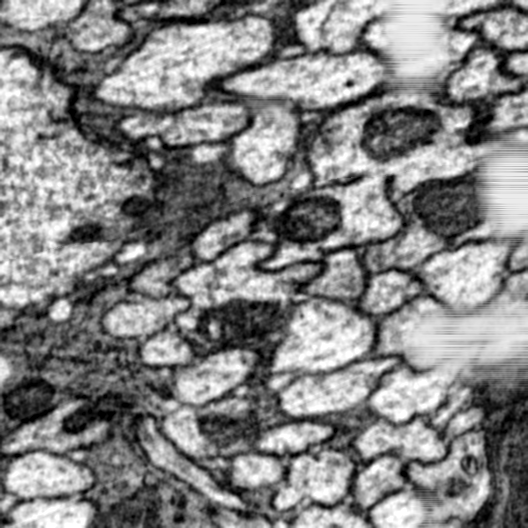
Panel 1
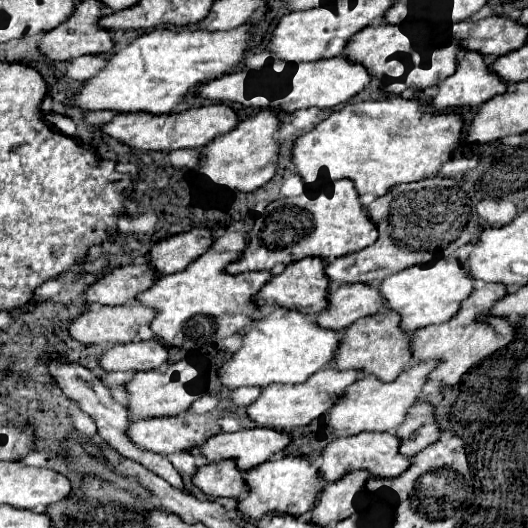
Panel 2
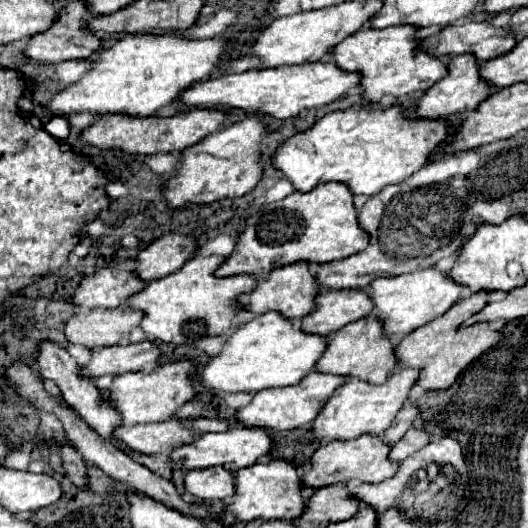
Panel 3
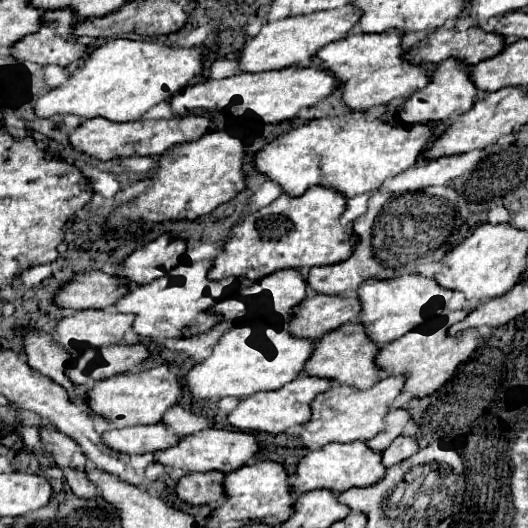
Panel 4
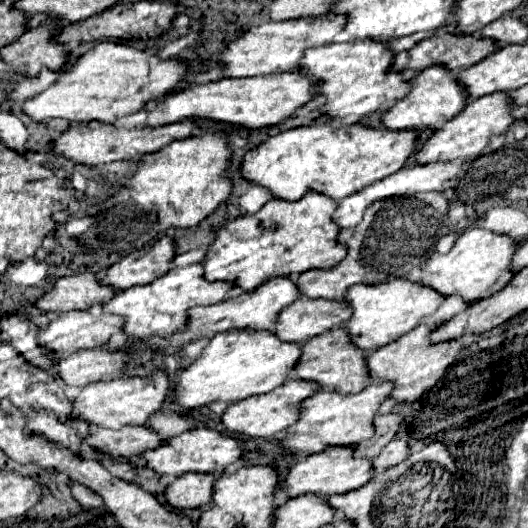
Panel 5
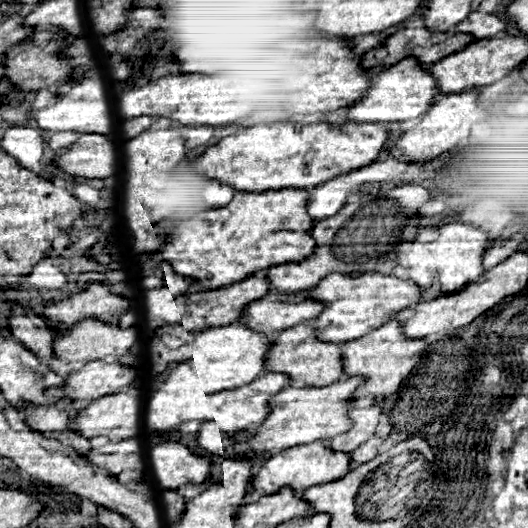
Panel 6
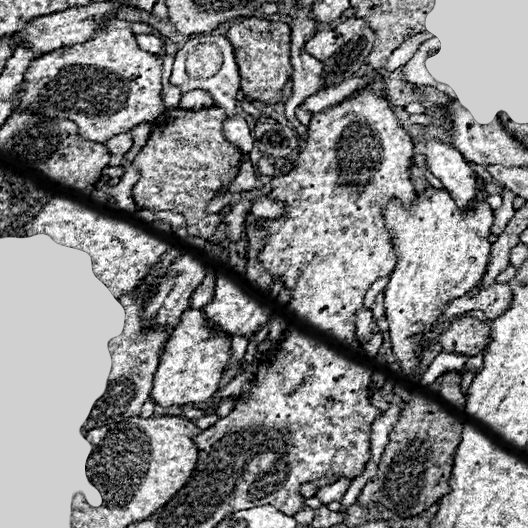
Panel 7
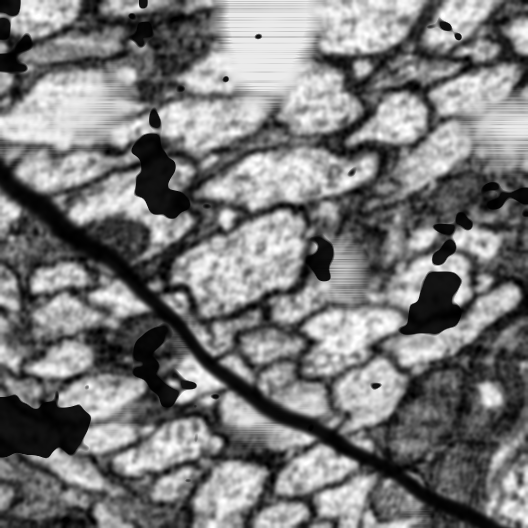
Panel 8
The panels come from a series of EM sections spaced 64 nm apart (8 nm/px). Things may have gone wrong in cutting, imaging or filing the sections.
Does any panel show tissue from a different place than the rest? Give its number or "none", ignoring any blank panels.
7

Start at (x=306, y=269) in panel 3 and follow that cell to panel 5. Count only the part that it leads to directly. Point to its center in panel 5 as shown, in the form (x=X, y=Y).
(x=253, y=309)

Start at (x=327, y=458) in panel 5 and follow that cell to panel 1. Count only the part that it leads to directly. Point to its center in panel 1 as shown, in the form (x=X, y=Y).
(x=418, y=440)

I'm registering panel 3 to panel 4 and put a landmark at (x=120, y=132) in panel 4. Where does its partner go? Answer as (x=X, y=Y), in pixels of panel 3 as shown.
(x=120, y=132)

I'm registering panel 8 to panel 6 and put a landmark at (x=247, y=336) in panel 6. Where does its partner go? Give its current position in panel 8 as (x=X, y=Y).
(x=251, y=364)

